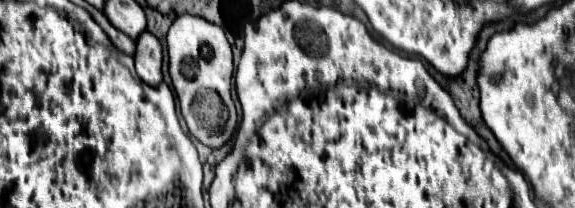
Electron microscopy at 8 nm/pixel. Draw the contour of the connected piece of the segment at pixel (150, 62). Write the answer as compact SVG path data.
M143 32L143 36L139 36L137 52L133 58L135 58L137 74L143 82L151 86L159 86L163 82L163 74L161 74L163 52L159 40L151 36L151 32Z

